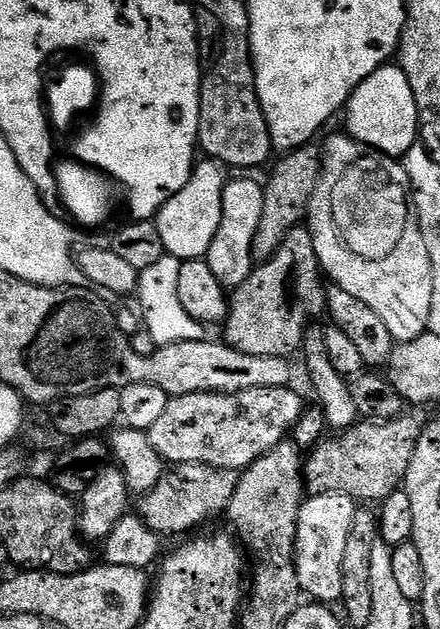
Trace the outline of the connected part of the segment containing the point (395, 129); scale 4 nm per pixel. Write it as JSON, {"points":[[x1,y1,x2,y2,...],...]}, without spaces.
{"points":[[386,66,375,70,364,80,356,90,349,95,349,102,343,109,343,117,348,135,369,148,379,150,383,154,394,158,404,157,407,150,411,150,413,144,419,140,419,125,417,122,417,107,415,106,415,94,411,90,411,82,407,82,407,74,400,66]]}

